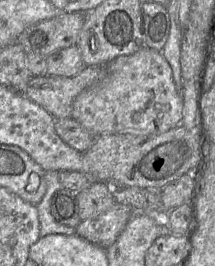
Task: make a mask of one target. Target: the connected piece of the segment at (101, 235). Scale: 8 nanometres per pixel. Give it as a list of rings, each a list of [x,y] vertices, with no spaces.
[[[116,200],[103,214],[81,221],[76,227],[76,234],[107,250],[117,240],[131,216],[131,207]]]

